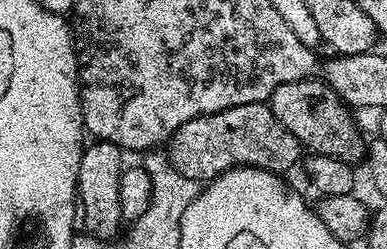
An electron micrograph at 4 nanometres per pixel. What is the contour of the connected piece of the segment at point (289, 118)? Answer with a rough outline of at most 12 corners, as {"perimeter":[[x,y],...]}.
{"perimeter":[[325,79],[276,86],[280,126],[313,155],[365,161],[367,141]]}

